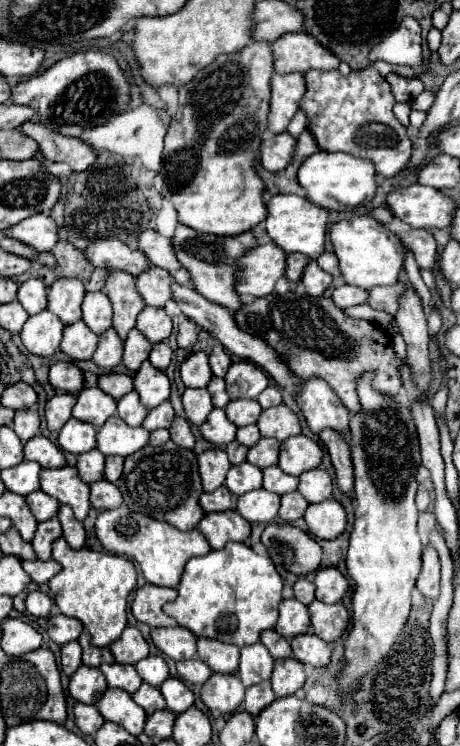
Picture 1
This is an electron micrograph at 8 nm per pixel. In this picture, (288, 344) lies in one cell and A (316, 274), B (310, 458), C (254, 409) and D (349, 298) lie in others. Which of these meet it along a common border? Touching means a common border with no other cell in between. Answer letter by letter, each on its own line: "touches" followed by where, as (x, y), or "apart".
A: touches (312, 295)
B: apart
C: apart
D: touches (336, 305)

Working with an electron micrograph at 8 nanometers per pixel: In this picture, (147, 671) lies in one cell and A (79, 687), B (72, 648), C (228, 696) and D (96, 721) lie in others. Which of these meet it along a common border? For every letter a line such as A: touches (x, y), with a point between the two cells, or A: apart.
A: apart
B: apart
C: apart
D: apart

